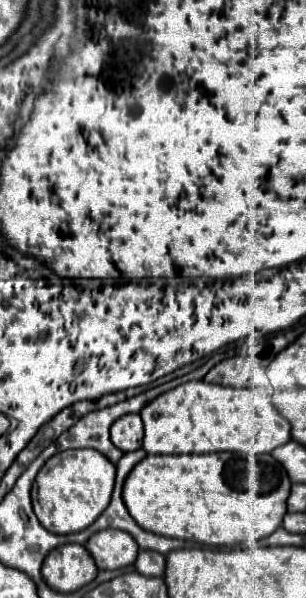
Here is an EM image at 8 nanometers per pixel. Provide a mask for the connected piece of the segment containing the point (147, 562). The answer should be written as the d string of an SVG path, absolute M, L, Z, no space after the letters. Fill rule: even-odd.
M140 549L134 567L142 575L162 577L164 575L164 569L166 569L166 557L162 553L154 553L154 551L148 551L148 549L146 551Z

